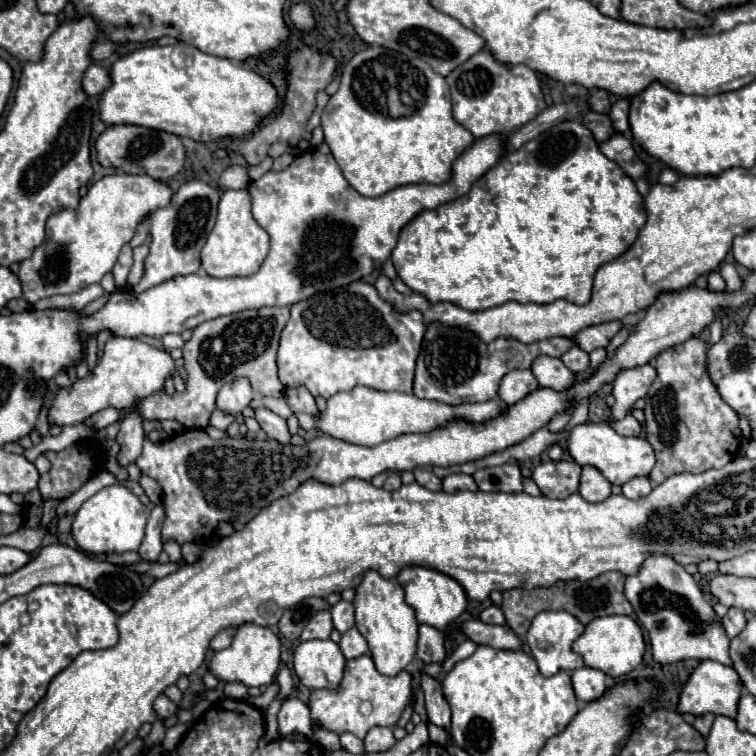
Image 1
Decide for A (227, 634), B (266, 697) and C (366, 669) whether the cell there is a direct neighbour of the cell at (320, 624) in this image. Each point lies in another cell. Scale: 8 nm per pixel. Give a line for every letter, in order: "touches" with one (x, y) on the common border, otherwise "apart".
A: apart
B: apart
C: apart

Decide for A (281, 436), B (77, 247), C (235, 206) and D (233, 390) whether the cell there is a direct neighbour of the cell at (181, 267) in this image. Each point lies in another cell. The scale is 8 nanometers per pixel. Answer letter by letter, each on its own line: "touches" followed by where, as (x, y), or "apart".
A: apart
B: touches (163, 207)
C: touches (209, 232)
D: apart

